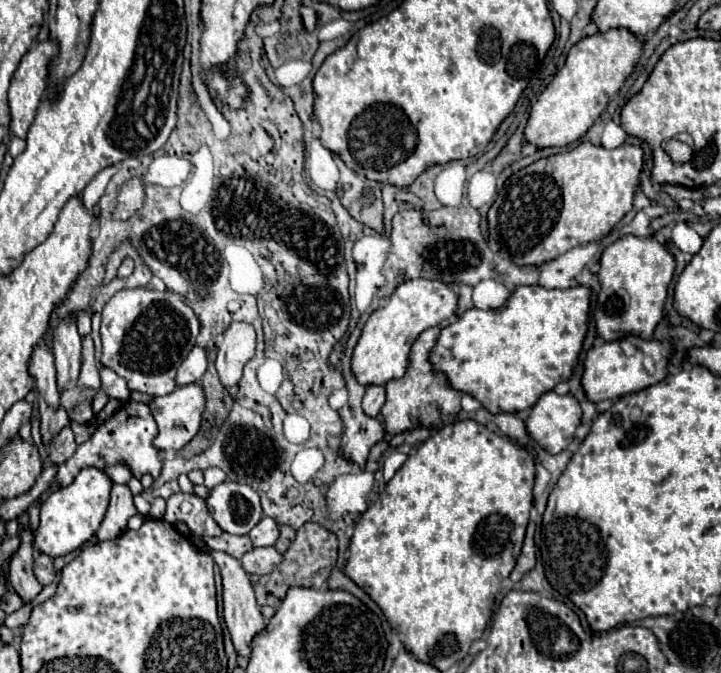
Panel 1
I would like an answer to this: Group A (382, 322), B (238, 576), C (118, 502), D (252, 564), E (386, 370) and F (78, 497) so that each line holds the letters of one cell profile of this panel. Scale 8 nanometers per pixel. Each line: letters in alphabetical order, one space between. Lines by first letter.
A E
B
C
D
F

